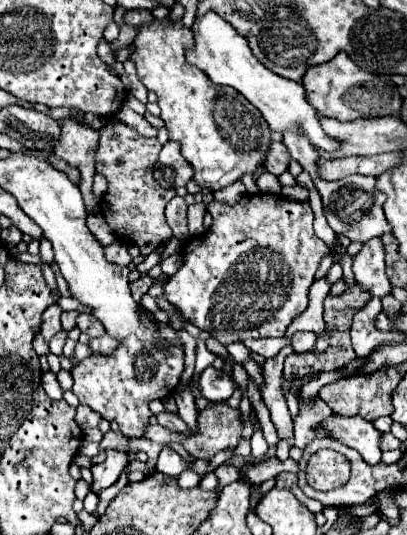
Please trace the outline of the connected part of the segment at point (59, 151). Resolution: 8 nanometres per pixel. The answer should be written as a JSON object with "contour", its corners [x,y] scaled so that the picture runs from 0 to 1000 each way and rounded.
{"contour":[[[157,222],[147,234],[152,234],[152,252],[147,252],[147,267],[133,275],[133,290],[197,320],[201,327],[197,353],[201,353],[211,387],[226,398],[226,379],[236,376],[226,372],[226,335],[236,327],[231,286],[241,279],[241,252],[231,241],[177,222]]]}

